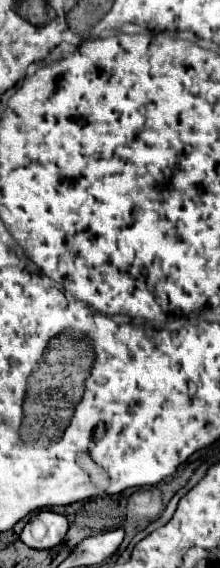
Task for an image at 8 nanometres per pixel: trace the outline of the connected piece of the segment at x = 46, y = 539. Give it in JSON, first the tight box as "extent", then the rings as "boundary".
{"extent":[19,510,69,548],"boundary":[[[43,510],[25,524],[19,538],[31,548],[53,548],[63,540],[63,536],[67,534],[67,528],[69,528],[69,522],[63,514]]]}

